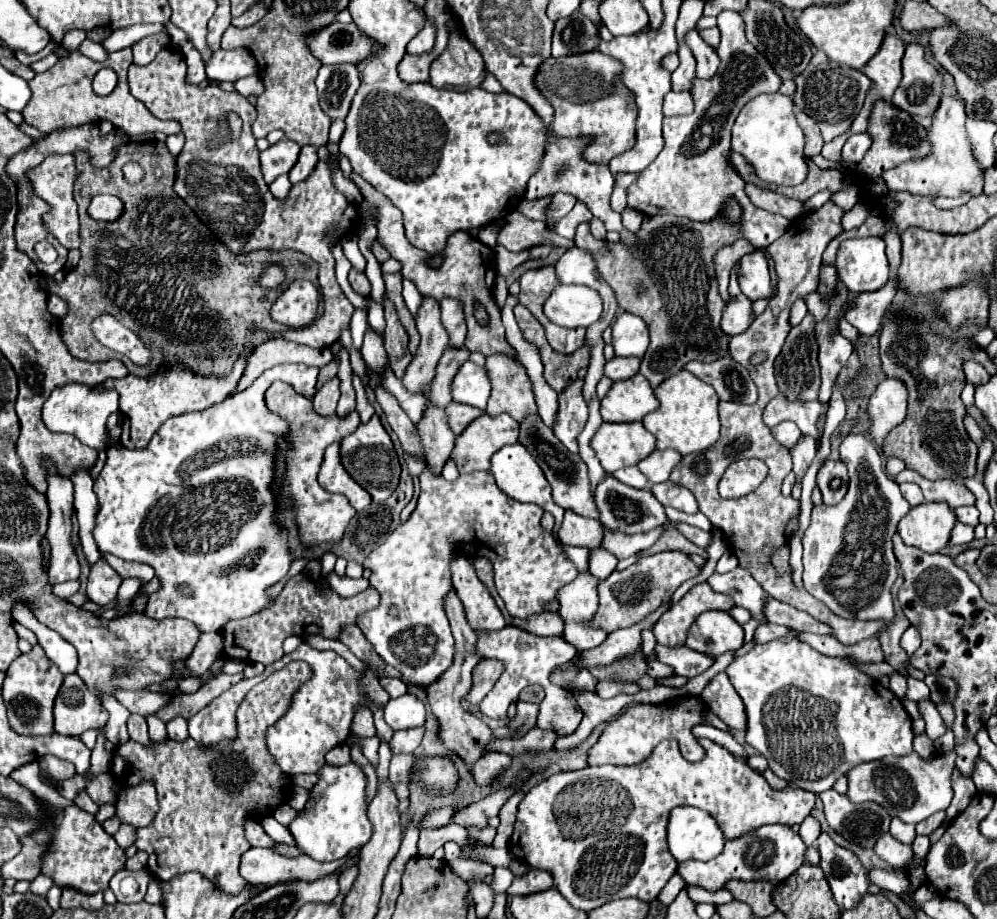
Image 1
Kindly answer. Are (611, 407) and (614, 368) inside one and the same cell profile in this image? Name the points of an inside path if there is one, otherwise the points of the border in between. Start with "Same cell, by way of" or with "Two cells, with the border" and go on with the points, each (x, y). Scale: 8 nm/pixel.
Two cells, with the border (613, 382), (631, 379), (632, 377), (635, 377), (639, 372)

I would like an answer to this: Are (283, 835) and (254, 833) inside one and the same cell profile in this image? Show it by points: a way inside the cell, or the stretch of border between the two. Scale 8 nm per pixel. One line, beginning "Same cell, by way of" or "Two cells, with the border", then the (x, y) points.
Two cells, with the border (258, 819), (258, 822), (264, 828), (266, 834), (268, 834), (274, 841), (276, 841), (276, 843)

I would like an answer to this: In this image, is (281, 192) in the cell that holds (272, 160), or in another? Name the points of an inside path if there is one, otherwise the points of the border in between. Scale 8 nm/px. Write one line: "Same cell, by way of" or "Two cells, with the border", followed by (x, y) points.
Two cells, with the border (269, 184), (272, 184), (280, 175), (289, 174)

